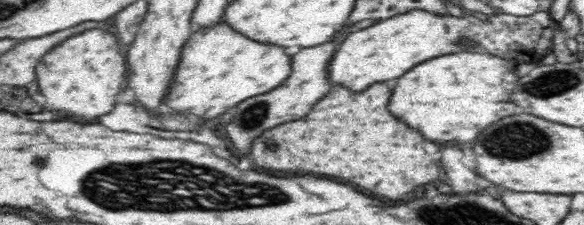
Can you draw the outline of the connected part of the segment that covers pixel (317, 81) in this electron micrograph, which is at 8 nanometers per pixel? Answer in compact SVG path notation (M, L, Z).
M329 39L327 43L323 43L319 47L309 47L309 49L295 53L291 57L291 75L287 77L285 85L279 85L275 91L269 91L265 95L251 97L251 99L239 103L235 119L225 127L225 131L231 137L231 141L235 143L235 147L249 149L249 143L257 135L261 135L261 131L275 127L279 123L285 123L285 121L301 119L305 113L309 113L311 107L315 105L315 101L319 101L321 97L325 97L331 91L329 65L337 49L338 45L335 43L335 39Z

